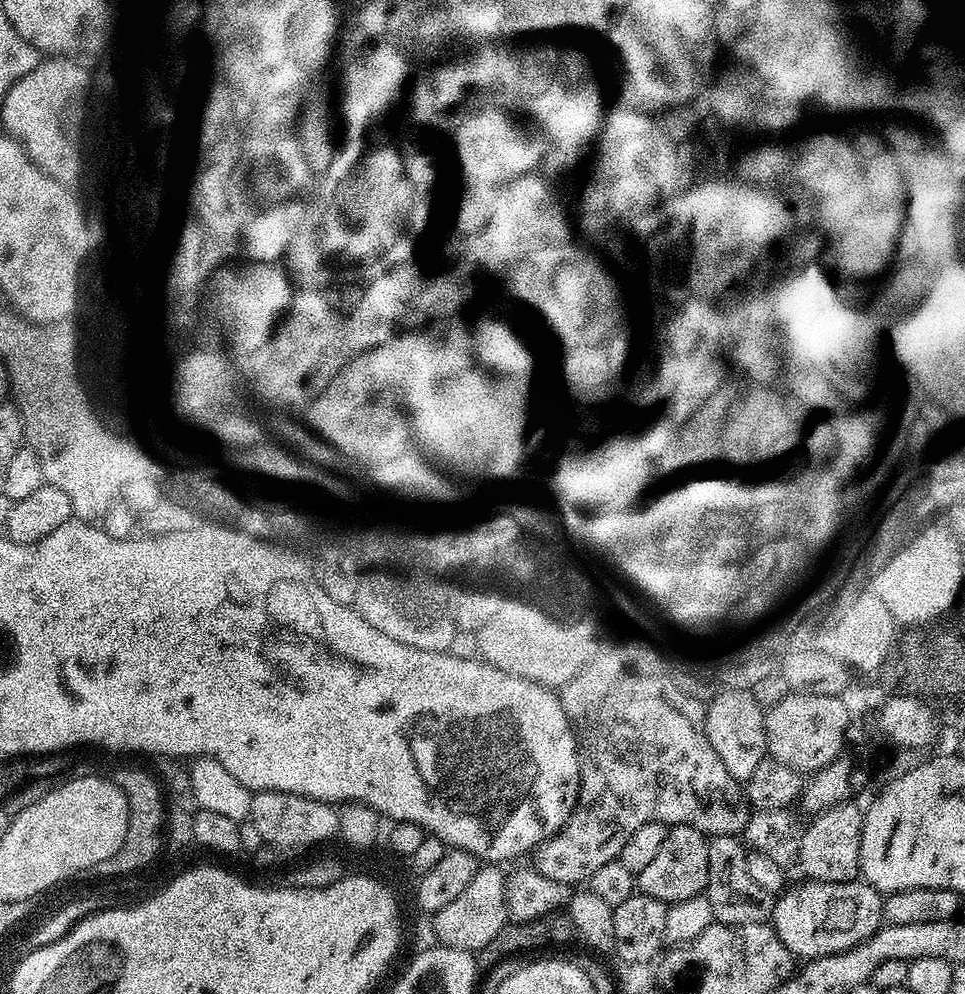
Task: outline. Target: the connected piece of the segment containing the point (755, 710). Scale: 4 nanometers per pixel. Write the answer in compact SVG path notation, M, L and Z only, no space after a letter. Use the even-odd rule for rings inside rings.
M724 690L721 693L721 696L716 694L711 697L704 713L706 734L710 738L710 746L714 746L718 758L722 758L722 766L730 770L735 780L746 782L768 756L764 721L766 712L758 706L751 691Z

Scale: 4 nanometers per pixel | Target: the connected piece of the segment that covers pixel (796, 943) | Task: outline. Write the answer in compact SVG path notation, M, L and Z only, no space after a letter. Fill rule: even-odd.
M817 880L804 882L801 888L789 887L779 893L775 901L771 925L776 929L778 938L791 952L793 957L804 956L805 961L817 960L819 956L838 955L840 952L849 951L859 944L870 939L882 927L884 920L884 902L881 893L877 892L867 882L853 882L850 884L827 884Z

